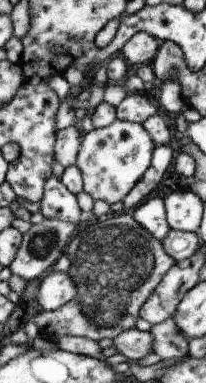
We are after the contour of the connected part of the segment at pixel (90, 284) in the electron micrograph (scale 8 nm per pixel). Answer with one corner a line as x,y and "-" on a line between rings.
115,214
103,221
85,221
70,237
65,247
70,264
66,272
73,278
76,295
53,311
40,310
32,321
38,329
39,337
58,340
61,336
83,336
93,341
104,337
116,338
121,332
131,329
138,318
139,308
149,297
165,271
175,263
162,248
162,243
139,225
132,215

